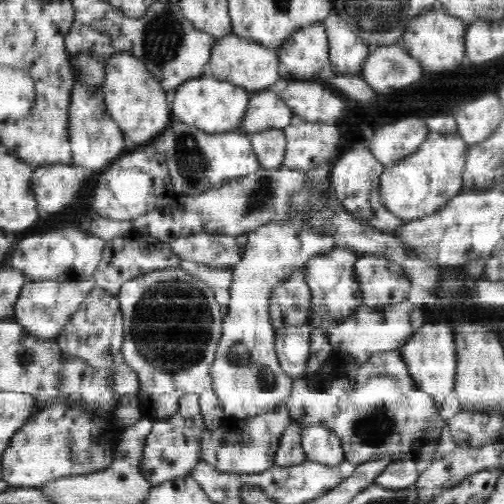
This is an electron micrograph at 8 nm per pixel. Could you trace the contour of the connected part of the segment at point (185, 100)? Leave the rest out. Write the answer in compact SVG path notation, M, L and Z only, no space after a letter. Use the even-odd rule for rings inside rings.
M209 75L196 77L184 81L184 84L177 88L172 104L172 118L174 121L183 121L184 124L191 124L212 134L236 130L242 126L248 103L255 94L256 91L232 84L223 78Z

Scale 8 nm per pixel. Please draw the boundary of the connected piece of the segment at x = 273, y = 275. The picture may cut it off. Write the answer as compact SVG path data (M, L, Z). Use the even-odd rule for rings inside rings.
M296 216L264 224L247 233L245 254L233 268L230 305L221 325L221 340L213 358L211 379L224 418L246 419L285 405L294 379L286 374L276 355L276 329L269 318L269 298L278 282L316 255L335 247L334 239L317 228L307 228L305 218Z

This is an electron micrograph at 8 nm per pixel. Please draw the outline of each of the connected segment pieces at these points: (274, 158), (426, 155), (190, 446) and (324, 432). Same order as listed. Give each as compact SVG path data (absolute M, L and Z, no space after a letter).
M273 128L254 132L250 135L250 138L260 166L267 169L283 166L287 149L287 140L283 129Z
M430 132L416 152L384 167L380 176L380 196L384 206L392 214L407 222L428 216L448 204L448 201L463 188L462 172L469 147L459 133Z
M195 392L180 400L180 411L167 420L154 421L143 448L142 471L152 485L158 486L173 477L189 476L200 460L200 438L205 423L200 411L199 396Z
M308 425L303 428L301 444L307 460L328 465L337 465L345 460L342 441L334 429Z

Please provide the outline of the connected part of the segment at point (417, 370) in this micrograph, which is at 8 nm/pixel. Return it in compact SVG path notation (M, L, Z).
M424 324L420 330L406 340L402 346L403 360L410 369L412 380L420 389L433 396L439 408L444 404L446 396L455 390L456 363L458 358L455 330L450 330L446 324Z

